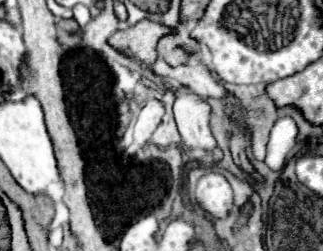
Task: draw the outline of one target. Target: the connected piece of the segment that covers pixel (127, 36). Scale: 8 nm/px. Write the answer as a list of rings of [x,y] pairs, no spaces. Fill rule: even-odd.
[[[142,19],[128,29],[118,29],[114,35],[108,37],[108,43],[116,51],[122,51],[126,57],[144,65],[152,65],[156,61],[156,43],[168,31],[170,29],[160,23]]]

